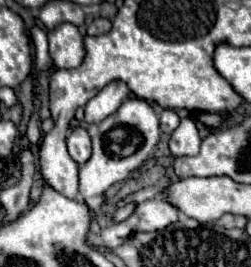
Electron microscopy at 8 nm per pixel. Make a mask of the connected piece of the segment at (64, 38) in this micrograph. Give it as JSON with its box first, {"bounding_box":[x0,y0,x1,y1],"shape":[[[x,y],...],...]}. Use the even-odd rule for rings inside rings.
{"bounding_box":[48,23,86,69],"shape":[[[64,23],[56,27],[52,33],[48,33],[48,41],[50,41],[50,55],[58,69],[76,69],[82,65],[86,57],[86,47],[84,37],[76,29],[76,25]]]}

